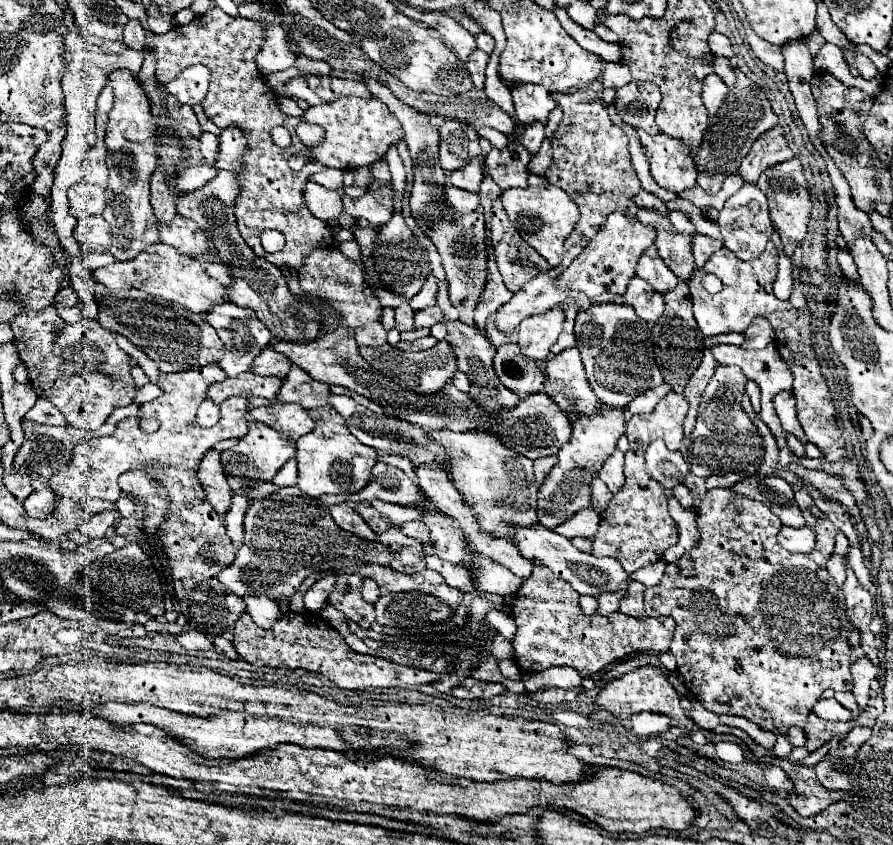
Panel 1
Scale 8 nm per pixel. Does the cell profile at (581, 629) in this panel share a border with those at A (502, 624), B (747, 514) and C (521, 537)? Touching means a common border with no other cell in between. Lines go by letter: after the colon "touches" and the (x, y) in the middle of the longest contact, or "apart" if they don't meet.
A: touches (515, 625)
B: touches (674, 625)
C: touches (558, 578)

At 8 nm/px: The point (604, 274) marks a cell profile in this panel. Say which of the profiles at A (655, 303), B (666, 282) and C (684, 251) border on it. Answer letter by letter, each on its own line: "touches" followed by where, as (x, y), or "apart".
A: touches (627, 284)
B: touches (639, 258)
C: touches (648, 224)

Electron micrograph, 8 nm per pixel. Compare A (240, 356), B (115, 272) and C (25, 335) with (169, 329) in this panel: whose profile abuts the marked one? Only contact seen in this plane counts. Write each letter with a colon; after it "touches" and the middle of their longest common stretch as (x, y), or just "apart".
A: touches (217, 336)
B: touches (150, 295)
C: touches (104, 328)

